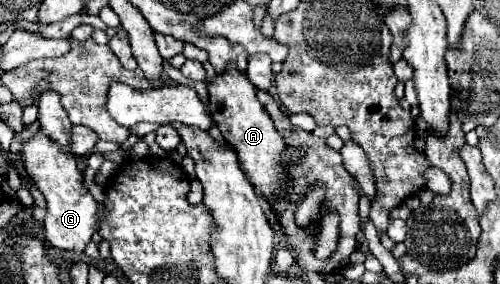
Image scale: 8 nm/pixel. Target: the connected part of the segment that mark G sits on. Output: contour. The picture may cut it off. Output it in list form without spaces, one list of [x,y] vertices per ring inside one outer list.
[[[37,132],[31,140],[23,144],[21,158],[29,178],[37,184],[47,200],[47,216],[45,216],[45,238],[53,248],[67,252],[83,252],[91,242],[91,236],[99,228],[97,210],[99,204],[89,194],[83,176],[75,166],[75,156],[69,152],[61,152],[45,134]]]

